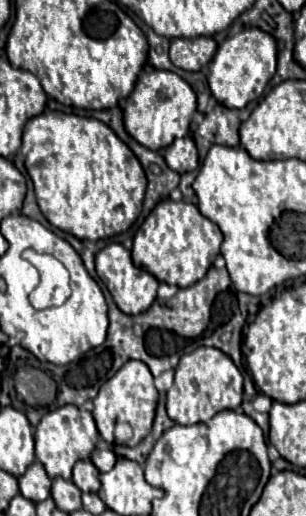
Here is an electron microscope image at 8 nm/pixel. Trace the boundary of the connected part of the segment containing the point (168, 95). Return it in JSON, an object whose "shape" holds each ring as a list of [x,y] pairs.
{"shape":[[[169,70],[141,72],[135,90],[127,98],[123,110],[123,122],[127,132],[149,150],[167,148],[175,138],[189,134],[193,113],[197,108],[197,96],[183,78]]]}

